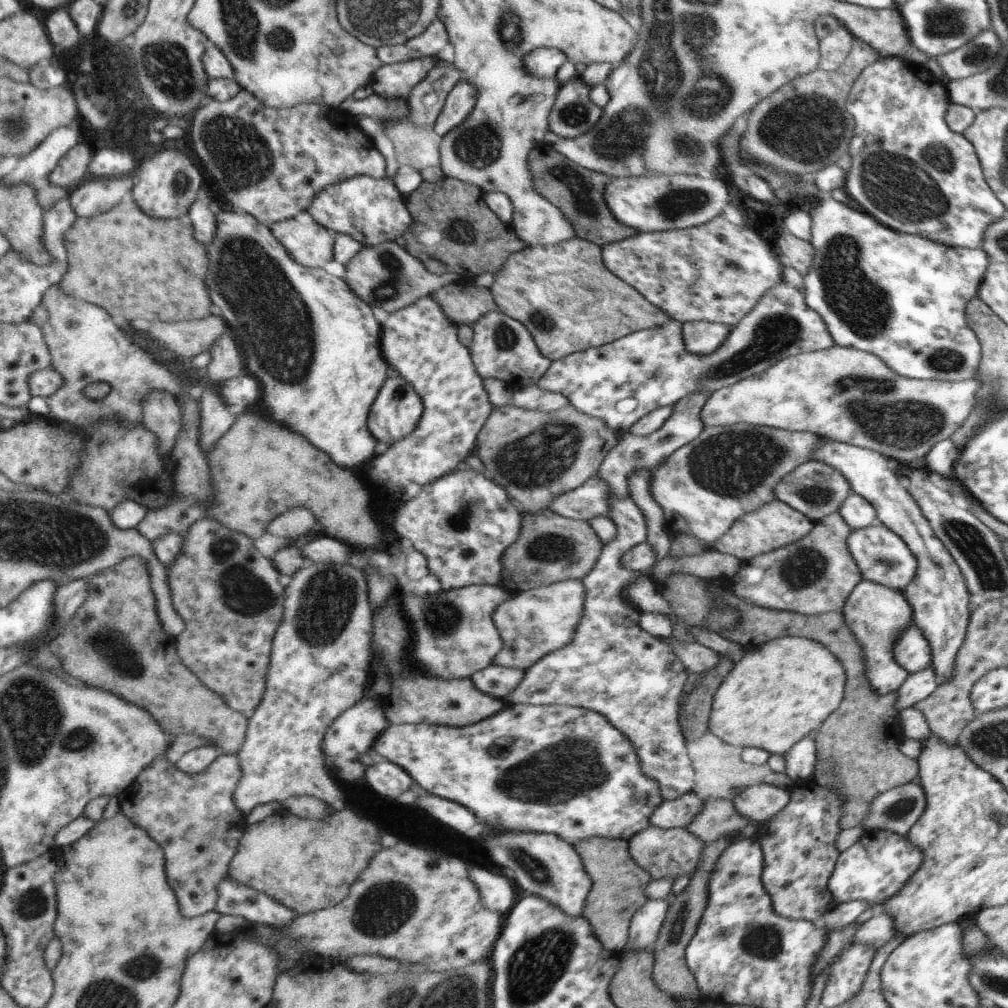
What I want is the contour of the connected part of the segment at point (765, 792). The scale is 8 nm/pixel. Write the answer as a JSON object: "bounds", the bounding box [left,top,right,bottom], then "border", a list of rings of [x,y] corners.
{"bounds":[732,783,791,826],"border":[[[759,783],[738,789],[732,802],[741,815],[751,818],[758,826],[768,824],[770,819],[790,804],[791,798],[784,789]]]}

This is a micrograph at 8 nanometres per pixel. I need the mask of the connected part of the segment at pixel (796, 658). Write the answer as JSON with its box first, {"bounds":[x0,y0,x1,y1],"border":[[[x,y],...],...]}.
{"bounds":[709,636,844,755],"border":[[[790,636],[768,641],[756,646],[756,650],[748,650],[733,670],[713,696],[709,729],[728,744],[756,747],[767,750],[770,755],[786,755],[802,739],[814,734],[844,698],[844,667],[823,644],[810,638]]]}

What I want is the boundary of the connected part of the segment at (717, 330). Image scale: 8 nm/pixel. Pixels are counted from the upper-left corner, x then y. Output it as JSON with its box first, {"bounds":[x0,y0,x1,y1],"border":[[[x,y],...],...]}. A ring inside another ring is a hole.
{"bounds":[684,321,733,357],"border":[[[690,321],[684,324],[684,343],[690,353],[705,357],[719,349],[733,326],[710,321]]]}

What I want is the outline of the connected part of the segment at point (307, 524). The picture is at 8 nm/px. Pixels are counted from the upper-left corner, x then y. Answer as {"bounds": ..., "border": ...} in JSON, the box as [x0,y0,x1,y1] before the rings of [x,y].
{"bounds":[267,508,316,542],"border":[[[296,508],[280,515],[270,522],[267,532],[288,537],[292,542],[304,534],[308,534],[316,524],[316,516],[308,508]]]}

